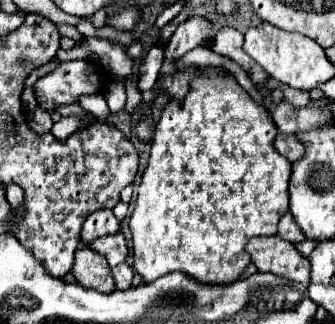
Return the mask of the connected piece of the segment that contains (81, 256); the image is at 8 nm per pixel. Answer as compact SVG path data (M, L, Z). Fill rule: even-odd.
M88 246L76 250L72 274L74 274L76 282L84 288L92 288L92 290L106 292L106 294L116 290L116 282L110 274L110 266L108 266L106 258L102 258Z

